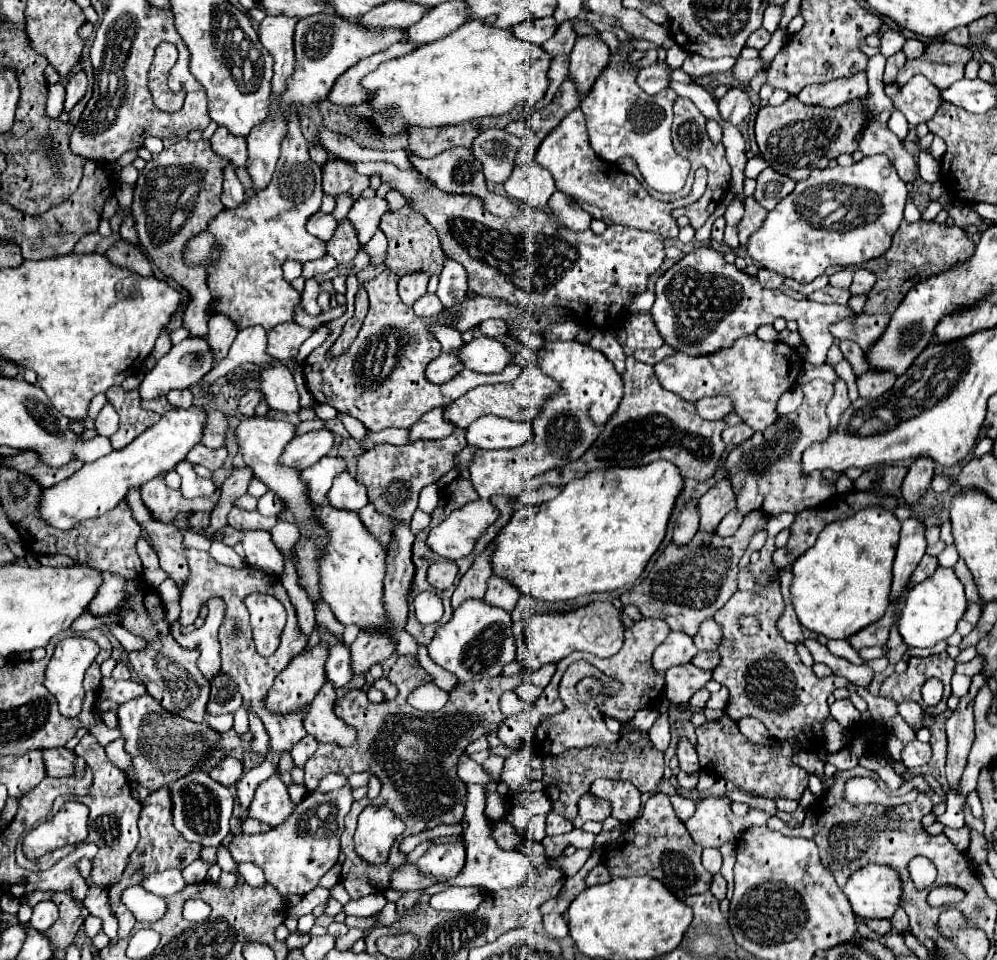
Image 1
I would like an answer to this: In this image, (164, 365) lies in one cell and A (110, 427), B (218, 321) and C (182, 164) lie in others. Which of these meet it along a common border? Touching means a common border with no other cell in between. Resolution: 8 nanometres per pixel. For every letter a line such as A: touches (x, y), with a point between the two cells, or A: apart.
A: apart
B: touches (210, 349)
C: touches (198, 336)

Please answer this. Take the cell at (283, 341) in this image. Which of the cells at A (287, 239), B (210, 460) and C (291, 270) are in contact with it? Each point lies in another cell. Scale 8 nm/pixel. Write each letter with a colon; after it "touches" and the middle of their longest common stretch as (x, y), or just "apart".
A: touches (280, 324)
B: apart
C: apart

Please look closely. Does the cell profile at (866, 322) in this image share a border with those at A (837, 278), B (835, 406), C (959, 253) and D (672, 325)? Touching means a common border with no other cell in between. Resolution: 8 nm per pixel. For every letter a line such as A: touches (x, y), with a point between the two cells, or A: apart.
A: apart
B: apart
C: touches (876, 313)
D: touches (836, 322)

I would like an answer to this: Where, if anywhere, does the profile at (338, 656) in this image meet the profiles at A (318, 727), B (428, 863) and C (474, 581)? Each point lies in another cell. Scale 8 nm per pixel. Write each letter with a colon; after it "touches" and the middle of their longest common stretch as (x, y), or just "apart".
A: touches (331, 684)
B: apart
C: apart

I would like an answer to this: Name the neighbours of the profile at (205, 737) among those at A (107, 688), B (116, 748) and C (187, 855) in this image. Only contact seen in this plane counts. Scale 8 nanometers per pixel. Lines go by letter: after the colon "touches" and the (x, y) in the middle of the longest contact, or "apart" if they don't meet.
A: touches (132, 699)
B: touches (126, 752)
C: touches (160, 788)

